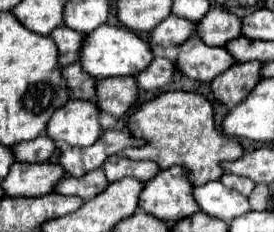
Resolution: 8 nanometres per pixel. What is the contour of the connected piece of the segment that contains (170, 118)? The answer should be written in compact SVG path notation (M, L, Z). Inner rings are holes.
M162 92L156 98L137 105L128 117L128 129L136 138L146 140L140 148L128 148L122 156L130 160L152 160L162 170L182 166L194 186L202 186L222 176L220 162L236 160L244 154L240 142L226 138L214 128L212 104L196 92Z

